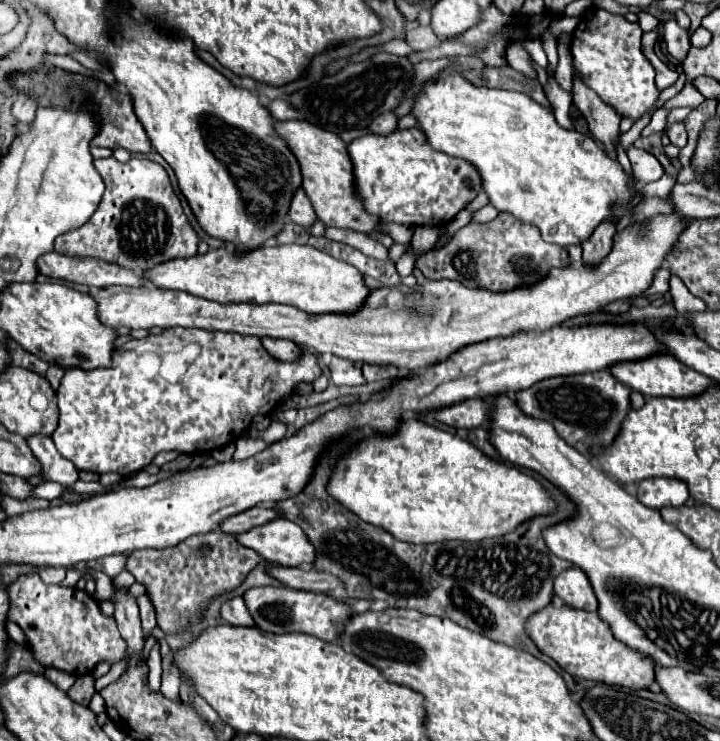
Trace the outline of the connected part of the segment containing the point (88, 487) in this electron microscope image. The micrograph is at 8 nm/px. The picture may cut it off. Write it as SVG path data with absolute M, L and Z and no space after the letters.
M77 481L71 489L77 493L103 493L105 491L101 483L85 483L85 481Z

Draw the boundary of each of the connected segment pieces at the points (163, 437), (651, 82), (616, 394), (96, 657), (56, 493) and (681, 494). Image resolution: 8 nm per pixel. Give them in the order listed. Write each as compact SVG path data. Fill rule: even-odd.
M171 327L158 335L131 339L115 349L111 367L97 367L91 371L69 367L57 389L59 425L51 437L57 451L73 461L79 471L133 475L149 465L159 451L173 449L199 455L237 441L255 415L273 413L299 383L313 383L321 375L323 371L317 355L307 349L303 349L297 363L281 363L271 357L261 343L253 343L253 337L249 335ZM171 343L177 347L189 344L181 352L172 354Z
M589 9L581 15L579 27L573 31L571 55L579 79L607 105L615 107L621 117L637 121L647 111L657 109L655 105L661 91L655 85L655 69L641 49L639 23L629 23L623 15L615 15L605 9Z
M591 371L587 375L571 375L571 377L559 377L559 379L543 379L535 383L535 387L529 387L527 391L517 391L517 403L519 407L535 417L543 419L555 425L555 431L561 439L565 439L571 447L581 449L579 445L609 445L615 435L619 433L619 427L629 411L629 393L631 389L623 383L619 383L609 371Z
M37 573L19 575L9 587L9 613L7 619L17 623L27 639L33 659L41 667L53 667L75 677L91 673L99 663L117 663L127 655L115 617L103 615L99 603L83 589L45 585Z
M43 483L43 485L37 485L35 487L35 497L45 497L45 499L57 499L61 497L61 493L65 491L65 487L57 485L57 483Z
M645 479L637 485L637 499L651 507L651 509L663 509L663 507L679 507L687 501L689 491L687 485L679 479Z

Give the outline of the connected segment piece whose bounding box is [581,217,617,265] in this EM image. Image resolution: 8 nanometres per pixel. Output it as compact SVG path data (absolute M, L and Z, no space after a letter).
M613 217L605 219L605 221L597 227L597 231L595 231L585 243L581 243L581 247L583 247L583 263L585 263L585 265L595 265L595 263L599 263L599 261L611 251L613 235L615 235L615 231L617 231L615 225L617 225L617 223L613 223Z

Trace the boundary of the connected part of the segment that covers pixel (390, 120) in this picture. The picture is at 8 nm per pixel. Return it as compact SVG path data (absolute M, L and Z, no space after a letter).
M383 113L379 117L375 117L369 125L369 133L375 133L375 135L389 135L395 131L395 125L397 125L397 117L393 113Z

